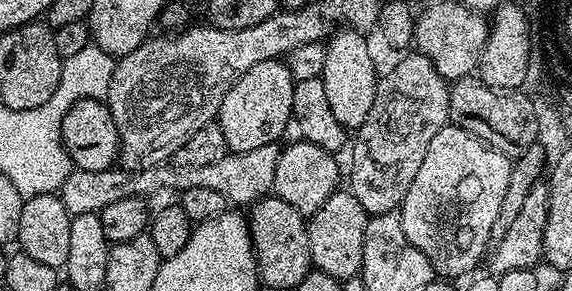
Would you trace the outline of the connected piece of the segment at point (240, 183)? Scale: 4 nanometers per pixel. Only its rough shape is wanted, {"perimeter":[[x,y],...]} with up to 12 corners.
{"perimeter":[[282,146],[226,152],[204,167],[76,168],[70,216],[175,186],[248,207],[270,196]]}

